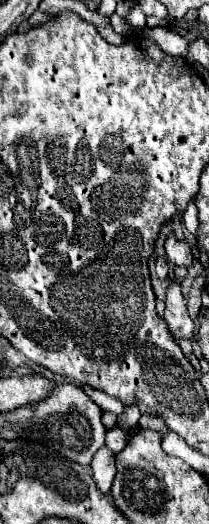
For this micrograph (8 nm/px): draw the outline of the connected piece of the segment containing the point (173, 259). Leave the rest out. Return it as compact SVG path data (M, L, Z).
M173 234L167 238L165 242L165 252L171 264L175 266L183 266L183 268L191 268L193 264L193 254L191 254L191 246L189 242L179 242Z

